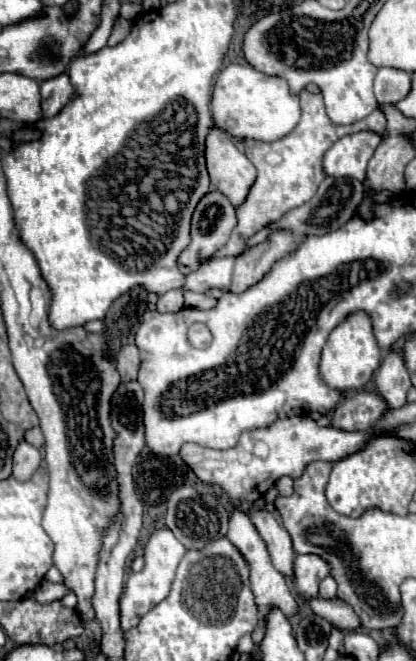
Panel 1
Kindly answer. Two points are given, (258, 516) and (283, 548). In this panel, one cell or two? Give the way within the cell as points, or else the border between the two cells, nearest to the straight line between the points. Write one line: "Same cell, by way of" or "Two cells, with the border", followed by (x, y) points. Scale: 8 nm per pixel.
Same cell, by way of (266, 529)

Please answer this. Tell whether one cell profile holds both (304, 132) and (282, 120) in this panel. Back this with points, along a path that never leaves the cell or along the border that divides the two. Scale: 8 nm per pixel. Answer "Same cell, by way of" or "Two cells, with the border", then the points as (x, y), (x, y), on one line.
Two cells, with the border (242, 142), (249, 139), (273, 142), (291, 133), (301, 120), (300, 94)

